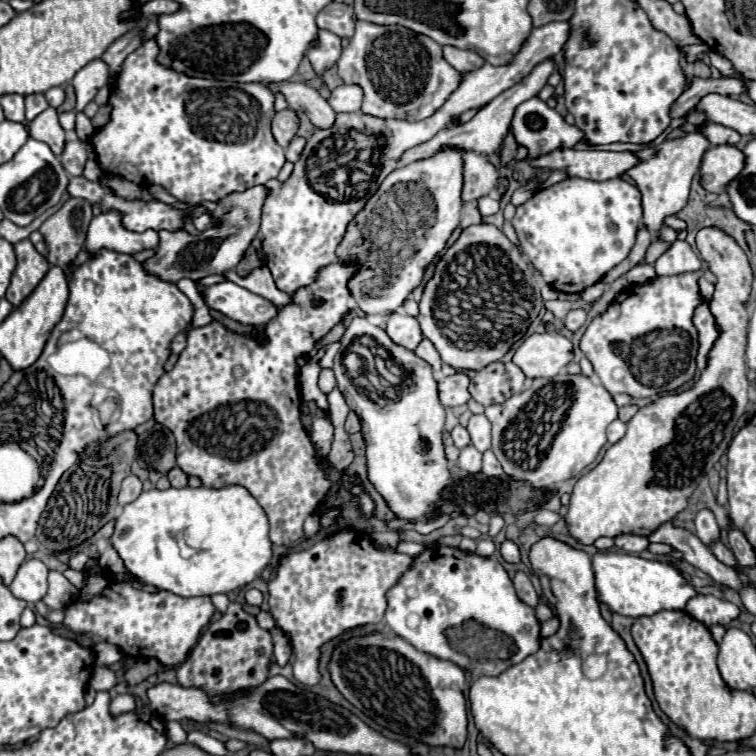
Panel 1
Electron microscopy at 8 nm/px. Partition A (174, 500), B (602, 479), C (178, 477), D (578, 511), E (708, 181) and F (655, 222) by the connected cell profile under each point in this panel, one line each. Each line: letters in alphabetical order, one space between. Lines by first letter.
A
B D
C
E
F

